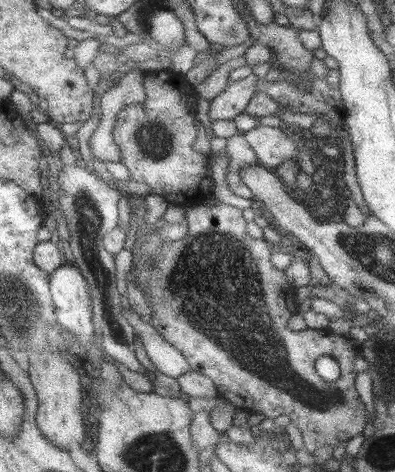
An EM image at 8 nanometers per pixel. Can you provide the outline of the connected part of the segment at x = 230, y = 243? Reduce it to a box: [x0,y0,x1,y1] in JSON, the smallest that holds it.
[132,202,368,453]

